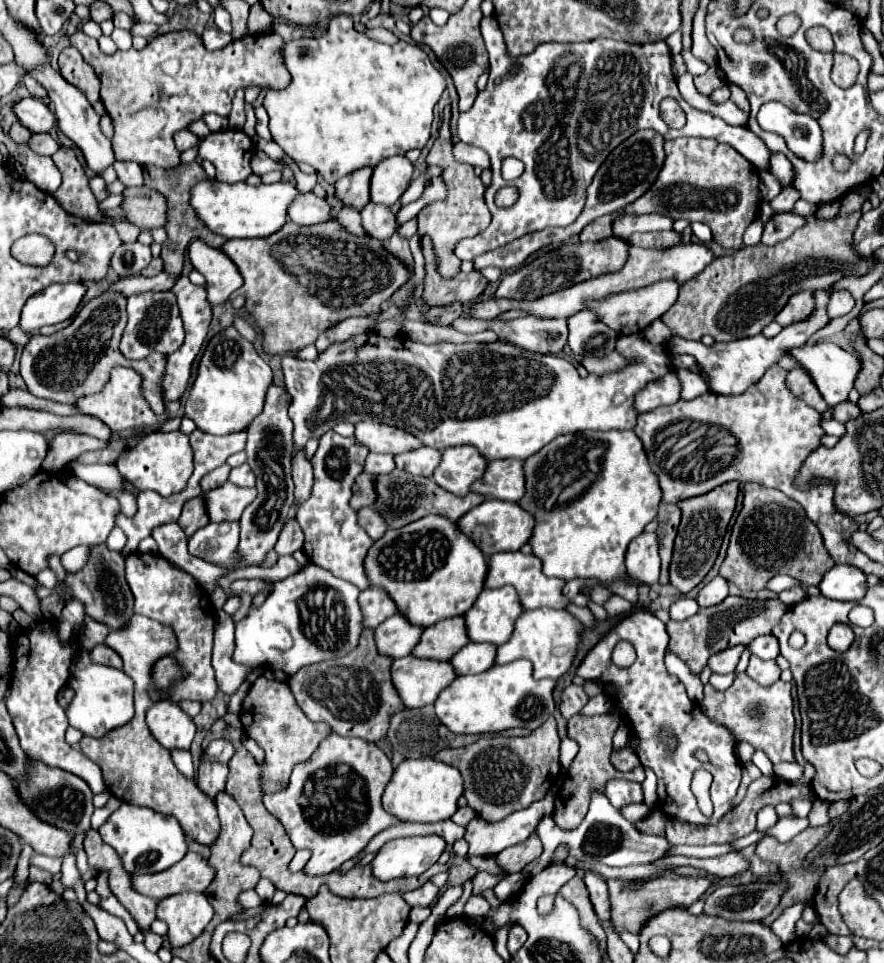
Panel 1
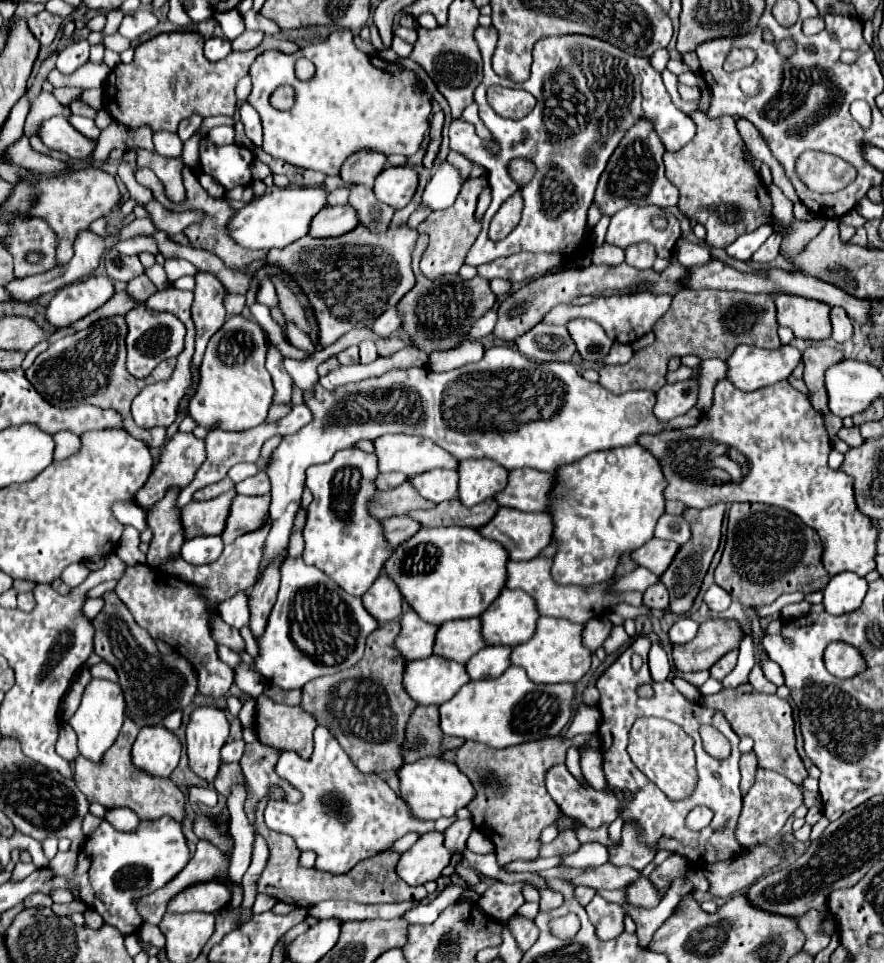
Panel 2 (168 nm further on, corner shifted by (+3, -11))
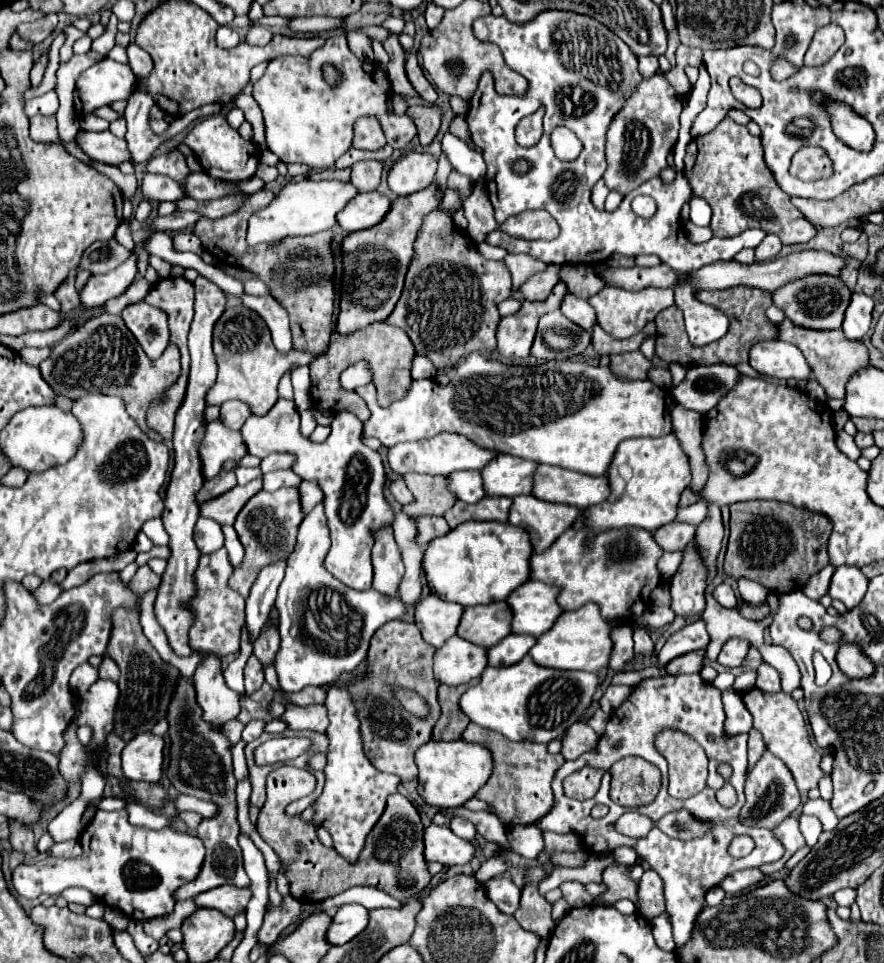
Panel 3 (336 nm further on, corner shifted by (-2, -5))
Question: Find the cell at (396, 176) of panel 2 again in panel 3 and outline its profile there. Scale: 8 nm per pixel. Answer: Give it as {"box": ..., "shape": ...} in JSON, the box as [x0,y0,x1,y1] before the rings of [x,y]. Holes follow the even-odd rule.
{"box":[389,153,437,195],"shape":[[[409,153],[389,171],[389,189],[397,195],[411,195],[429,187],[437,173],[437,161],[429,153]]]}

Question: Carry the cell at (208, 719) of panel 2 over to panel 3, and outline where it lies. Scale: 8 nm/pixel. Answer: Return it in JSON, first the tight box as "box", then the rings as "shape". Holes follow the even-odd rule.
{"box":[193,653,241,727],"shape":[[[201,653],[201,655],[203,655],[203,661],[199,663],[193,675],[193,683],[197,689],[197,701],[205,711],[203,717],[223,727],[223,723],[239,715],[241,693],[227,687],[223,673],[221,673],[219,655],[215,653]]]}

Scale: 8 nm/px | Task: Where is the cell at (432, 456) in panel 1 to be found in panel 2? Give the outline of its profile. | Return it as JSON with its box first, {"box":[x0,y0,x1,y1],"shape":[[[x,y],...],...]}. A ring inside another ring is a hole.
{"box":[408,469,458,503],"shape":[[[434,469],[426,471],[422,475],[408,477],[408,481],[414,485],[414,489],[428,501],[440,503],[446,499],[456,499],[456,487],[458,487],[458,473],[446,471],[446,469]]]}

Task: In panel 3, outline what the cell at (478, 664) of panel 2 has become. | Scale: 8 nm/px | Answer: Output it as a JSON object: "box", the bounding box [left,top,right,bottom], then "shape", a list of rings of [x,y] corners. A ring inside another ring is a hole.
{"box":[489,635,537,667],"shape":[[[509,635],[499,645],[489,649],[489,665],[491,667],[507,667],[517,663],[529,649],[537,643],[533,635]]]}

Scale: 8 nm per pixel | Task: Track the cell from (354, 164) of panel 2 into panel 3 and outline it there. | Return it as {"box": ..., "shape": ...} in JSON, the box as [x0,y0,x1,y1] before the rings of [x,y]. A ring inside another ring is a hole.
{"box":[353,117,387,151],"shape":[[[359,117],[359,121],[355,121],[353,147],[375,151],[375,149],[381,149],[383,145],[387,145],[387,141],[379,121],[375,121],[375,117]]]}

